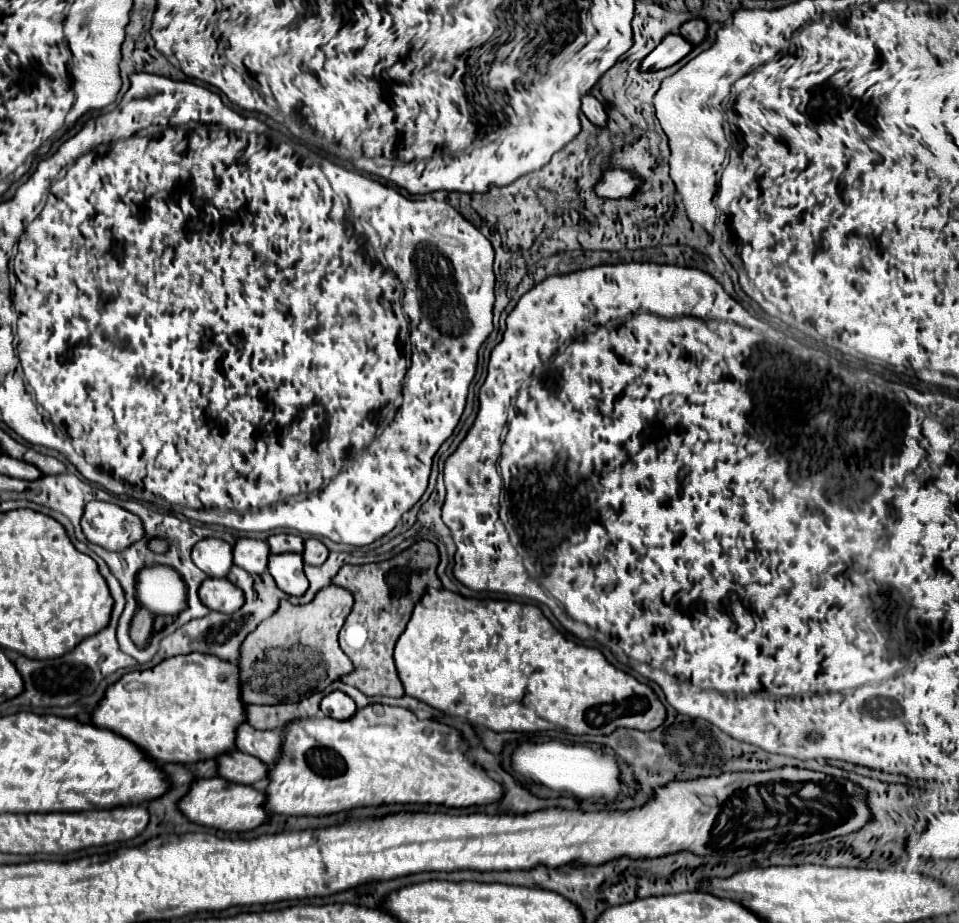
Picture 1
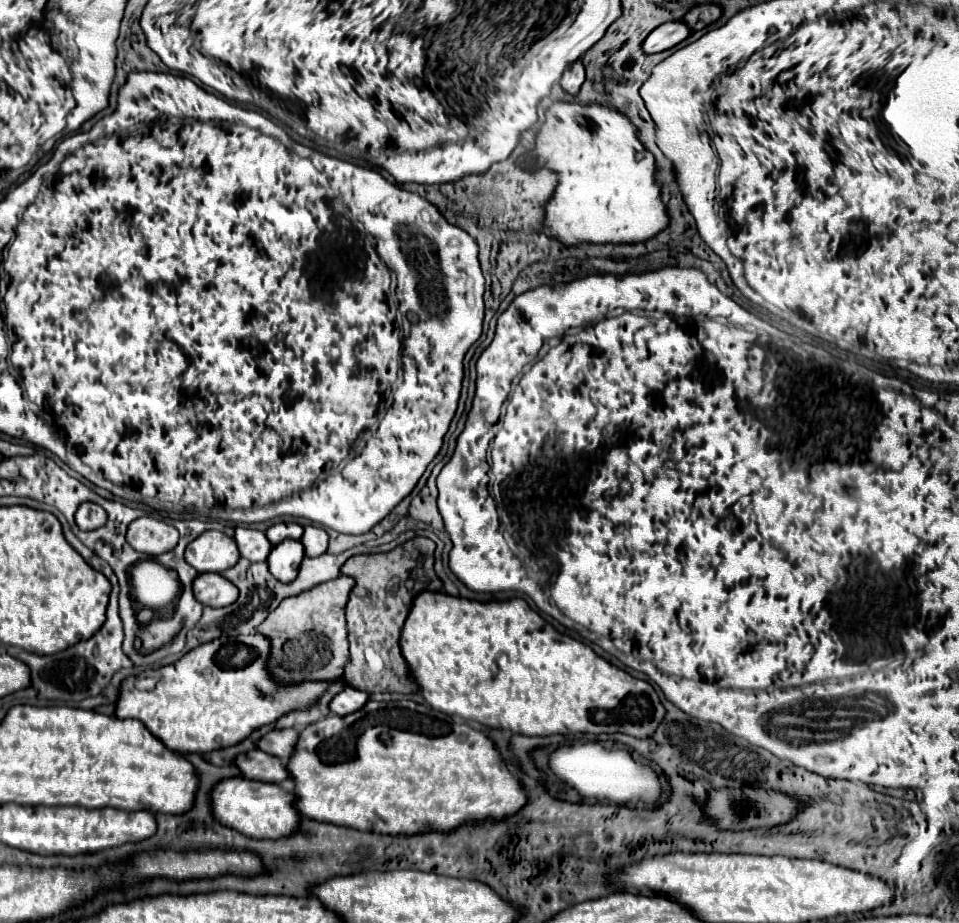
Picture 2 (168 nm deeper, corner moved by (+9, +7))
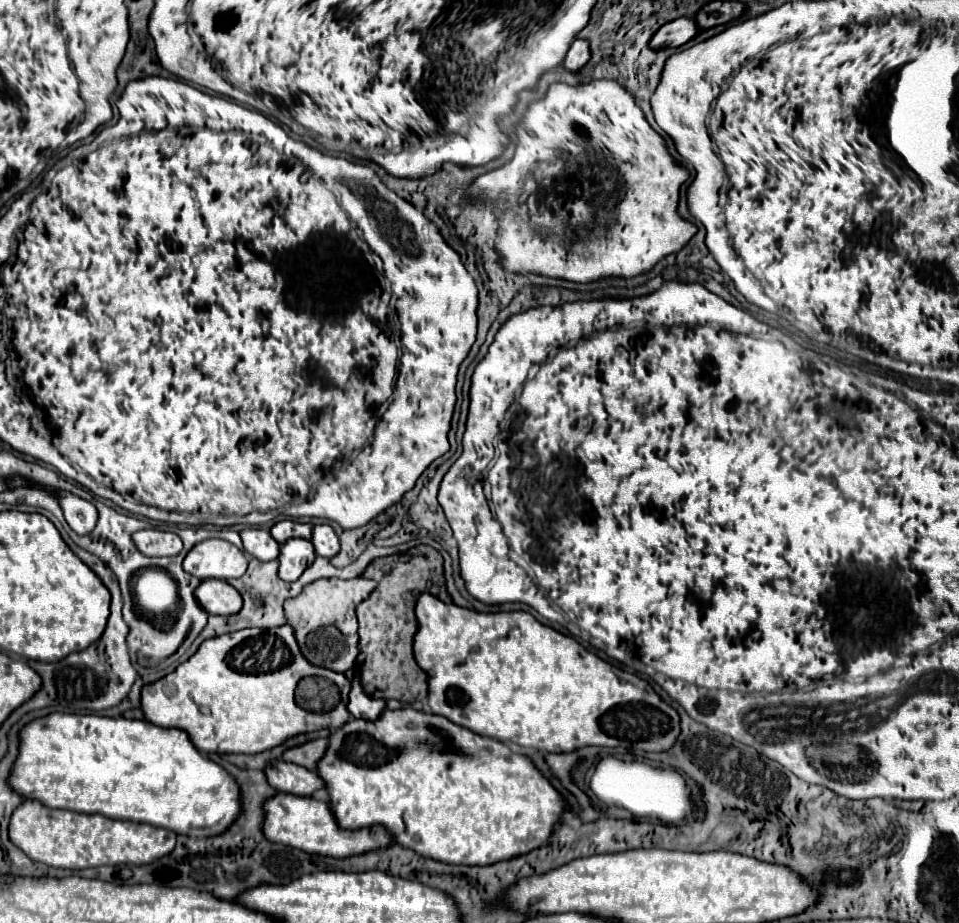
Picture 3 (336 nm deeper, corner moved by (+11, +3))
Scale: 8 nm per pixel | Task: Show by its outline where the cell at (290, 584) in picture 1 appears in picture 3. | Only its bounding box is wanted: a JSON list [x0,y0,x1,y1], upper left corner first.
[279,539,315,581]

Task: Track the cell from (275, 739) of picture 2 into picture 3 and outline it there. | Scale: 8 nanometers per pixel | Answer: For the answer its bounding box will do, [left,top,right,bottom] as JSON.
[283,739,327,771]

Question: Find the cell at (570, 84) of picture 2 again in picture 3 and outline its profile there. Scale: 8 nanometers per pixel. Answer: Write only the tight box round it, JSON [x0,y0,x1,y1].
[563,39,591,71]

